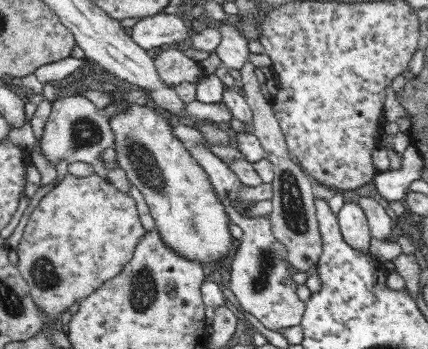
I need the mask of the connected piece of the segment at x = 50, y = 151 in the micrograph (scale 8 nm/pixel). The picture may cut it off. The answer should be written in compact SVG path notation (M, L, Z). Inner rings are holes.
M79 94L69 97L58 98L50 105L50 112L41 139L41 149L51 163L57 163L59 159L67 159L68 163L73 161L84 161L90 163L97 174L104 177L106 174L101 152L115 143L109 119L102 110L97 108L93 102Z

